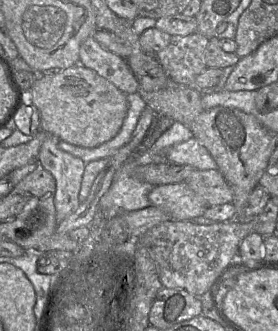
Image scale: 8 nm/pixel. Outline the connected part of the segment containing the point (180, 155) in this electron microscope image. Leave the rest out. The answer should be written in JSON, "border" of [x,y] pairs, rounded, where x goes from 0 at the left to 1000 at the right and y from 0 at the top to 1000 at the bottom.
{"border":[[[701,414],[604,447],[594,480],[640,498],[687,498],[712,514],[784,511],[752,456]]]}

